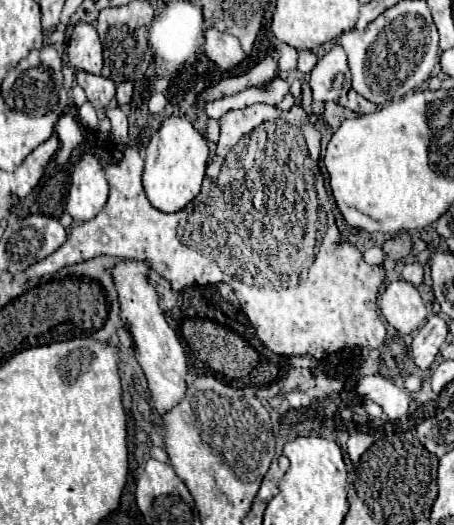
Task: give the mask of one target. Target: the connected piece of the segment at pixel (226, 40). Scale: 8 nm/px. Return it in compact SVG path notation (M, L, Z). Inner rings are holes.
M215 27L207 29L205 33L205 55L221 69L233 69L245 59L239 39L231 33L221 33Z

